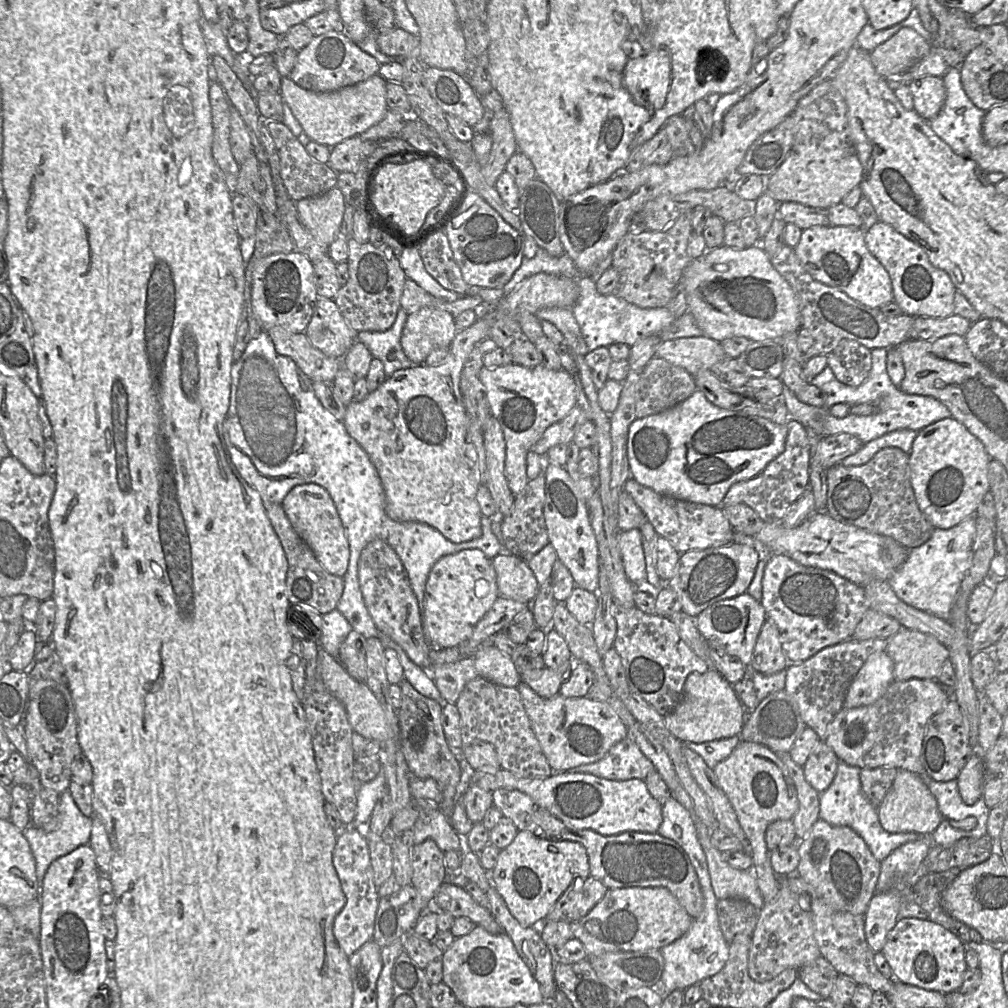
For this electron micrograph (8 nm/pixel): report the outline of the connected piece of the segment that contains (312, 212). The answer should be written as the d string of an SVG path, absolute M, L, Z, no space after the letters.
M337 187L320 196L301 199L296 207L302 224L318 241L329 246L339 236L345 200Z

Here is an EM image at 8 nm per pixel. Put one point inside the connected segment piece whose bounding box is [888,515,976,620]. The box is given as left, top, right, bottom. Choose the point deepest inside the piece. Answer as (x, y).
(929, 579)

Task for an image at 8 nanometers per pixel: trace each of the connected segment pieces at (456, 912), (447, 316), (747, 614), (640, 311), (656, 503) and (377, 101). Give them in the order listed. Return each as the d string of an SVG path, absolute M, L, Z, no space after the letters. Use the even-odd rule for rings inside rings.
M443 882L435 894L433 908L446 911L455 918L466 917L491 934L503 932L487 906L481 906L462 887Z
M424 307L408 315L400 343L411 362L424 365L432 351L449 348L457 332L454 317L450 313Z
M745 592L734 598L712 604L695 619L697 628L706 640L715 641L729 655L738 657L744 665L748 665L766 618L767 614L761 602Z
M581 275L576 281L579 297L572 308L572 313L580 326L589 352L601 346L608 348L614 343L624 343L632 347L640 339L653 335L658 336L662 341L703 336L702 330L688 311L681 316L676 316L665 307L639 308L616 295L598 293L595 277Z
M630 478L624 490L633 498L659 536L668 540L677 552L726 546L733 542L735 531L728 521L722 506L710 506L680 500L659 494Z
M377 74L338 91L317 93L300 87L286 77L282 78L280 94L310 140L332 148L351 137L359 136L385 117L388 111L386 83Z

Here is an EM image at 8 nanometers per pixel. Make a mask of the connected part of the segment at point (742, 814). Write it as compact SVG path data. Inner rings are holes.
M741 740L732 753L712 770L720 788L734 809L749 844L749 854L753 860L752 871L764 903L769 902L779 890L779 877L781 876L777 875L771 866L765 832L767 826L775 820L793 819L798 809L793 782L785 765L775 752L761 744Z

